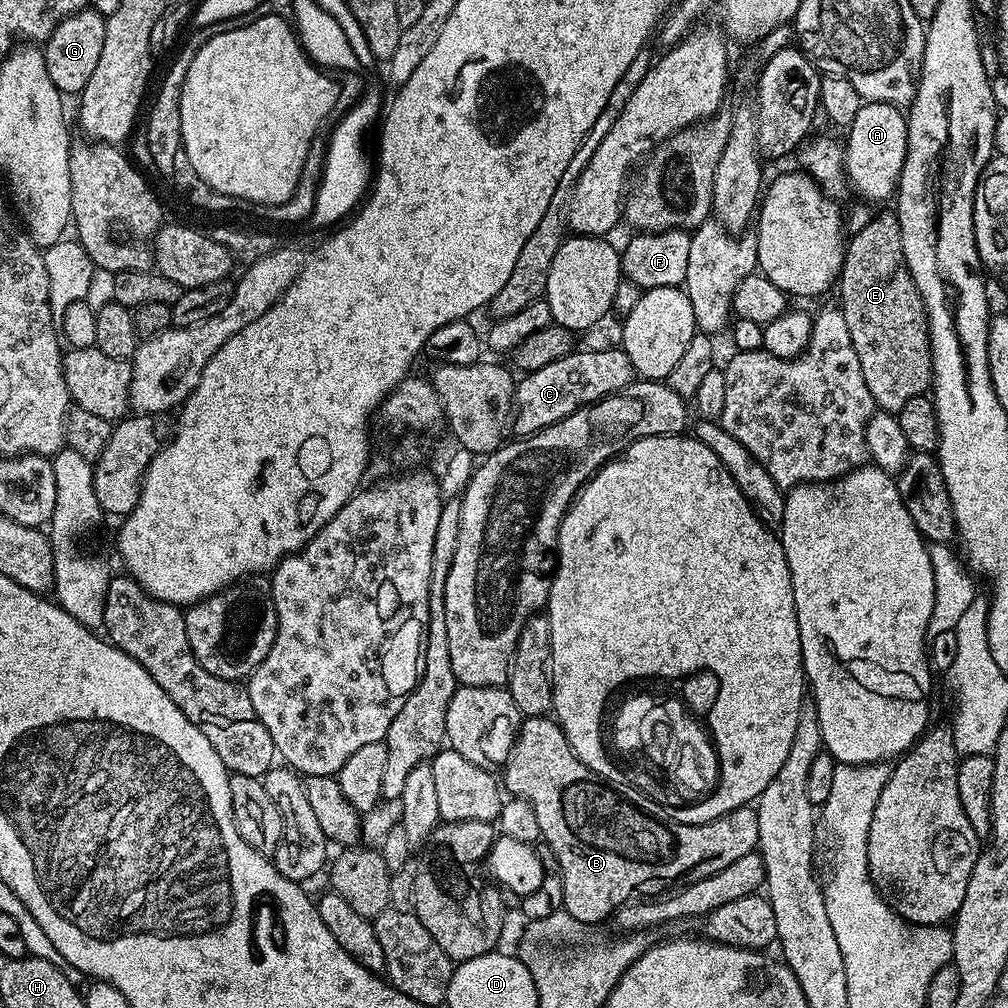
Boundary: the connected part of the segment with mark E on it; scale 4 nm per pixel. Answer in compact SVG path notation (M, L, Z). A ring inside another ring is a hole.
M895 211L880 212L876 217L869 219L861 228L855 229L851 233L844 250L844 264L840 268L840 279L838 289L840 288L839 307L844 309L846 326L850 326L850 342L854 342L854 354L858 354L858 366L862 366L862 378L866 378L866 387L870 389L870 394L874 398L877 409L882 412L891 412L899 414L902 406L910 402L910 398L925 395L932 386L932 347L928 337L928 314L924 310L924 299L914 286L914 278L908 272L906 258L902 254L902 234L900 233L900 223L896 217Z

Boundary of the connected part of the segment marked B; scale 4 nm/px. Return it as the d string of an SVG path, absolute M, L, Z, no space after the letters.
M530 716L521 723L520 731L516 734L514 746L508 755L508 761L504 763L502 775L504 775L504 780L502 776L503 787L507 791L509 788L512 791L509 793L513 797L525 800L534 810L534 814L538 814L538 826L540 827L540 835L543 843L548 844L554 854L554 858L558 858L560 877L562 878L562 890L564 891L563 911L570 913L582 926L596 924L599 920L606 919L607 916L609 919L617 908L621 908L623 904L629 903L633 898L639 897L636 896L639 892L648 892L644 894L664 894L669 890L675 890L681 887L682 880L679 880L679 876L685 876L683 879L689 884L698 882L702 878L706 878L710 874L714 874L718 870L730 866L730 862L738 862L738 858L757 851L760 843L760 839L758 838L758 818L756 817L755 807L752 806L735 808L705 824L677 824L675 822L665 822L663 819L660 821L656 816L647 816L642 809L635 808L628 800L623 800L616 793L619 791L613 785L601 780L595 772L592 772L579 760L566 738L566 734L560 729L559 724L556 723L555 719L549 718L548 716Z

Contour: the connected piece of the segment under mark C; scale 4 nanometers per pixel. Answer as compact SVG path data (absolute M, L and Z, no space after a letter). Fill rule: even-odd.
M623 347L604 348L601 352L574 350L566 358L558 358L558 362L550 362L550 366L521 375L515 381L511 431L516 431L515 435L520 438L533 436L554 422L562 422L562 418L574 414L574 410L595 404L614 392L621 392L633 380L632 363Z

